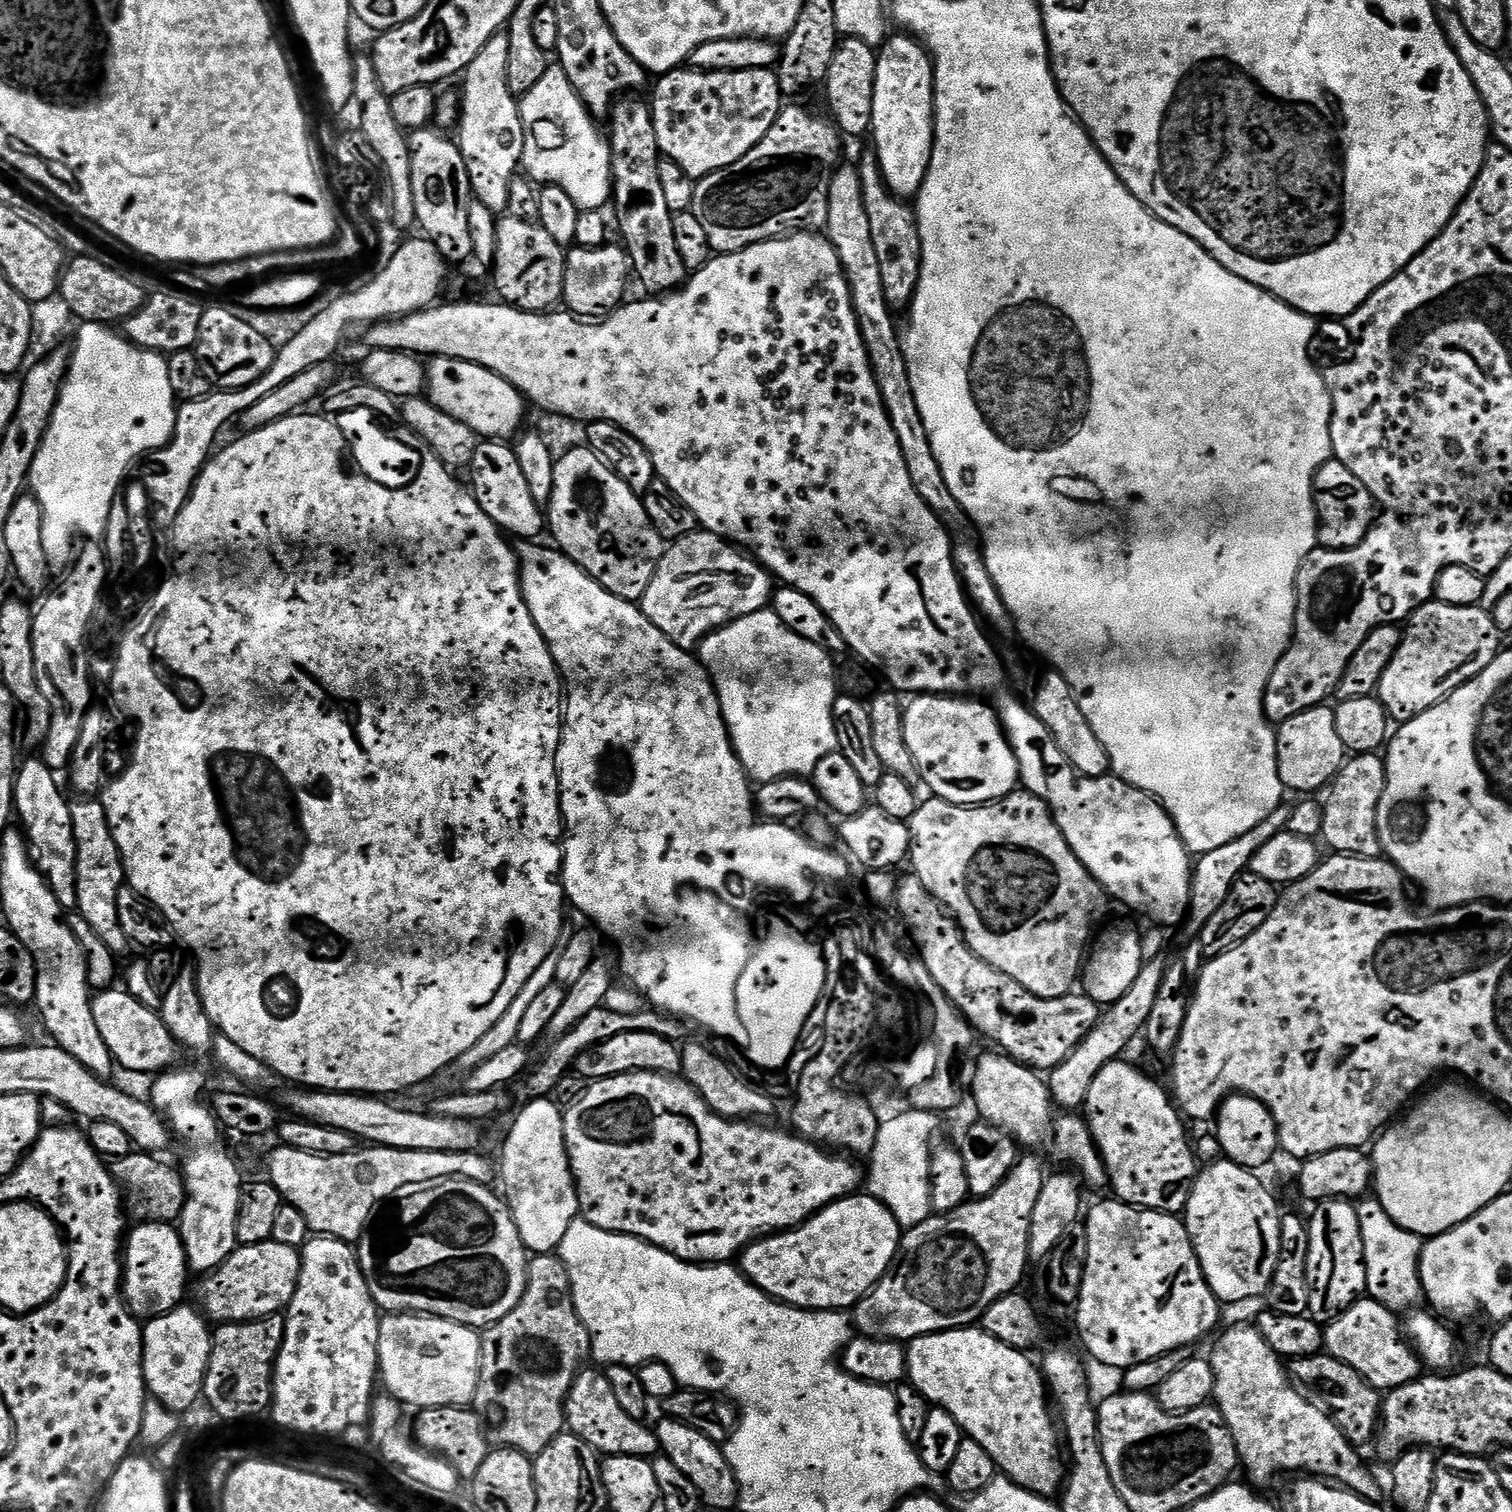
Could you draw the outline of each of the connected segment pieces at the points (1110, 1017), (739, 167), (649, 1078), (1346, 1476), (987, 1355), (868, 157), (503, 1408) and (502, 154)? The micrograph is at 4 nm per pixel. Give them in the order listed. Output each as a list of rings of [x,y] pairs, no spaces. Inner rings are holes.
[[[1164,958],[1145,960],[1138,970],[1138,978],[1134,978],[1130,990],[1118,998],[1118,1002],[1107,1005],[1103,1009],[1100,1021],[1078,1042],[1074,1051],[1056,1068],[1047,1073],[1046,1083],[1052,1093],[1052,1102],[1060,1110],[1080,1110],[1086,1102],[1086,1094],[1090,1094],[1090,1082],[1098,1078],[1098,1070],[1111,1060],[1119,1060],[1125,1055],[1124,1051],[1132,1044],[1135,1036],[1141,1035],[1144,1023],[1150,1018],[1150,1009],[1154,1006],[1154,998],[1158,998],[1158,989],[1162,986],[1164,971],[1169,961]]]
[[[796,104],[790,105],[789,108],[788,105],[781,107],[766,138],[762,138],[762,142],[758,142],[758,146],[754,146],[754,150],[746,154],[746,158],[734,162],[734,166],[723,168],[696,181],[691,211],[695,212],[698,222],[702,222],[705,227],[713,253],[741,252],[751,244],[775,240],[805,226],[820,230],[827,225],[830,184],[836,169],[842,164],[842,133],[827,115],[824,116],[815,116]]]
[[[627,1072],[611,1076],[605,1080],[589,1083],[586,1094],[567,1105],[564,1112],[565,1145],[568,1147],[569,1164],[576,1180],[577,1196],[580,1199],[579,1215],[607,1232],[621,1232],[623,1236],[639,1236],[648,1244],[658,1246],[679,1260],[693,1264],[722,1264],[737,1259],[738,1254],[753,1240],[759,1240],[765,1234],[775,1234],[808,1220],[814,1213],[820,1212],[828,1204],[853,1195],[862,1184],[862,1168],[855,1159],[844,1154],[833,1154],[819,1144],[805,1140],[795,1131],[783,1132],[780,1128],[763,1128],[763,1123],[749,1122],[747,1119],[728,1119],[712,1112],[710,1106],[696,1092],[694,1085],[679,1075],[668,1076],[665,1072]]]
[[[1236,1324],[1226,1329],[1213,1346],[1210,1359],[1216,1383],[1215,1407],[1224,1416],[1236,1443],[1239,1463],[1243,1471],[1248,1471],[1247,1479],[1253,1485],[1264,1484],[1279,1472],[1296,1472],[1292,1474],[1327,1478],[1366,1500],[1381,1499],[1380,1484],[1356,1453],[1357,1445],[1344,1437],[1319,1403],[1311,1404],[1303,1396],[1305,1393],[1290,1379],[1285,1361],[1267,1344],[1256,1326]]]
[[[980,1326],[951,1328],[920,1336],[907,1345],[906,1351],[906,1376],[910,1383],[928,1399],[929,1405],[945,1408],[960,1423],[967,1439],[979,1442],[990,1450],[990,1458],[994,1458],[997,1469],[1003,1475],[1031,1492],[1039,1492],[1041,1496],[1052,1498],[1055,1492],[1057,1495],[1061,1491],[1066,1480],[1066,1464],[1060,1461],[1062,1448],[1056,1443],[1061,1443],[1062,1436],[1050,1407],[1050,1389],[1043,1371],[1037,1361],[1035,1364],[1028,1357],[1027,1351],[1006,1346]]]
[[[868,150],[858,160],[858,167],[862,178],[862,198],[866,201],[866,215],[870,221],[870,234],[874,234],[874,250],[878,253],[878,266],[882,269],[882,290],[888,299],[889,308],[907,309],[916,293],[922,266],[922,238],[915,207],[907,199],[889,190],[875,151]]]
[[[533,1255],[528,1266],[528,1285],[524,1291],[524,1297],[520,1299],[518,1306],[514,1306],[514,1310],[510,1310],[510,1314],[506,1314],[506,1318],[502,1318],[496,1324],[488,1325],[482,1332],[480,1342],[480,1381],[478,1382],[474,1408],[480,1419],[484,1421],[487,1431],[494,1437],[494,1440],[494,1435],[496,1435],[495,1443],[505,1448],[516,1448],[519,1452],[524,1452],[527,1456],[533,1458],[539,1456],[542,1450],[546,1450],[546,1446],[550,1446],[550,1442],[554,1442],[554,1438],[558,1438],[565,1431],[564,1403],[568,1401],[572,1383],[576,1381],[576,1377],[580,1375],[585,1367],[584,1359],[587,1361],[591,1354],[592,1339],[578,1314],[578,1310],[574,1306],[572,1283],[568,1277],[566,1266],[560,1261],[559,1255]]]
[[[501,30],[478,50],[478,58],[470,62],[470,66],[464,69],[464,92],[462,91],[462,115],[458,121],[458,143],[462,154],[466,158],[466,170],[470,174],[472,183],[472,195],[479,203],[487,206],[490,211],[497,214],[508,212],[510,202],[510,182],[521,167],[524,159],[524,123],[520,117],[520,100],[512,95],[507,82],[507,66],[510,63],[510,38],[507,31]]]

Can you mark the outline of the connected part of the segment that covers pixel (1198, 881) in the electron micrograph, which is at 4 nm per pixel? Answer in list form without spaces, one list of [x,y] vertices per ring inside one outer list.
[[[1281,806],[1272,809],[1270,818],[1266,818],[1254,830],[1242,834],[1242,838],[1234,838],[1234,842],[1226,842],[1226,846],[1218,846],[1218,850],[1199,853],[1198,859],[1192,865],[1192,881],[1188,891],[1188,910],[1186,919],[1188,919],[1188,936],[1192,938],[1199,937],[1204,931],[1206,922],[1218,914],[1218,906],[1226,902],[1226,894],[1230,894],[1230,886],[1240,875],[1251,865],[1254,854],[1270,842],[1278,833],[1285,831],[1288,826],[1289,809]]]

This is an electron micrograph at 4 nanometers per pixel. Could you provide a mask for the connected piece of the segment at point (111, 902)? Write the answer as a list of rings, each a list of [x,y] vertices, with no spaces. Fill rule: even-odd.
[[[76,798],[71,801],[72,829],[76,838],[76,899],[79,915],[96,931],[98,938],[113,954],[130,948],[127,933],[119,918],[120,891],[126,887],[124,860],[103,803],[96,798]]]

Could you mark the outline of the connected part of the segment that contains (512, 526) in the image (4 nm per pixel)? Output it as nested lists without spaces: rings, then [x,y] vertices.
[[[484,438],[477,443],[474,458],[470,465],[474,495],[482,510],[490,514],[490,518],[509,537],[521,536],[524,542],[532,542],[546,528],[546,516],[542,505],[534,502],[534,494],[530,494],[530,482],[526,482],[522,474],[522,466],[518,463],[518,454],[511,443],[500,438]]]

